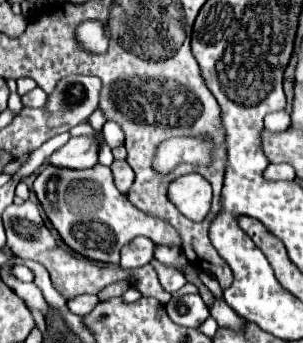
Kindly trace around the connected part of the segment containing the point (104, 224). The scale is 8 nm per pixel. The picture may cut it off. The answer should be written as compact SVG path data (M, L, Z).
M47 164L35 178L33 192L37 194L45 216L59 232L65 246L93 262L119 264L119 250L139 234L145 234L157 244L181 246L179 234L167 222L143 214L123 198L123 194L115 188L111 168L107 166L95 164L89 170L65 170Z

